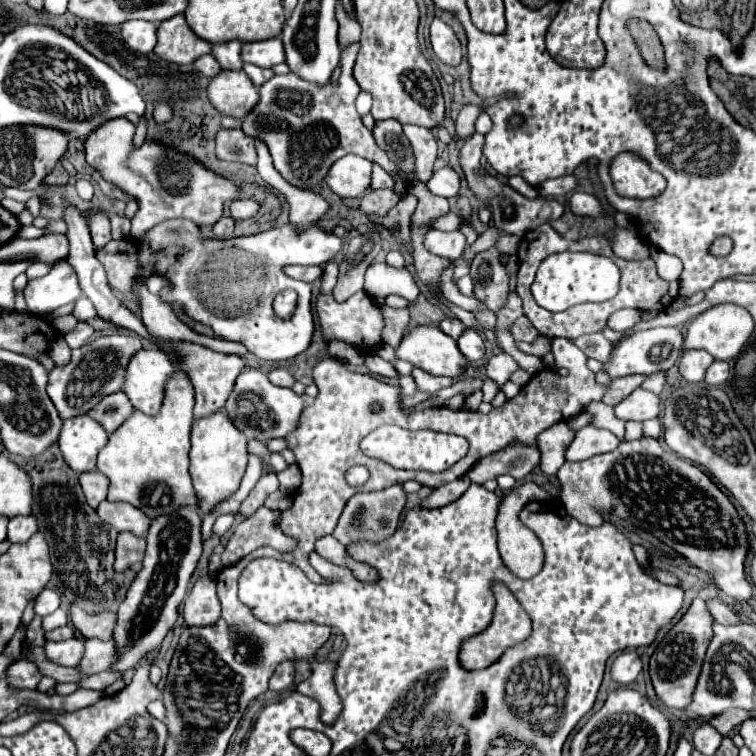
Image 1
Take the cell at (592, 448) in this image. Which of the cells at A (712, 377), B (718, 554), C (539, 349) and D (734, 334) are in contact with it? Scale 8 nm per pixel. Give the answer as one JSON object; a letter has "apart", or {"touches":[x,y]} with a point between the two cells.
{"A":"apart","B":{"touches":[593,455]},"C":"apart","D":"apart"}

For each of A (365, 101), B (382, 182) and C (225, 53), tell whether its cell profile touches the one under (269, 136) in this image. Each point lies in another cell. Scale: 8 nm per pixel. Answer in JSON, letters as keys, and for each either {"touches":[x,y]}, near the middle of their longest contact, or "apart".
{"A":{"touches":[355,105]},"B":{"touches":[381,167]},"C":"apart"}

